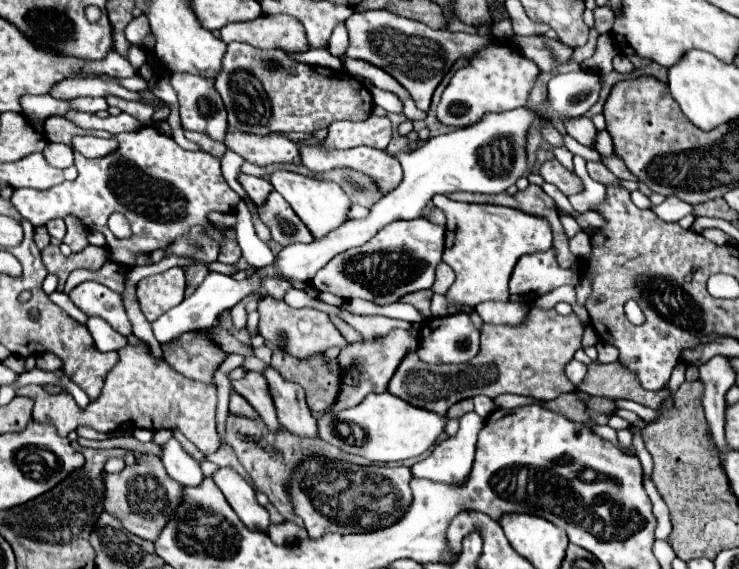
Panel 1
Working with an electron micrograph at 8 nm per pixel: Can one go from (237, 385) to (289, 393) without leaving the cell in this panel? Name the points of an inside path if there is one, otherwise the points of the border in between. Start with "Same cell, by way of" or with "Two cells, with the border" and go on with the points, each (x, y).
Two cells, with the border (261, 372), (262, 376), (264, 376), (264, 378), (268, 381), (269, 393), (272, 397), (274, 408), (276, 408), (278, 422), (281, 424), (281, 427)

